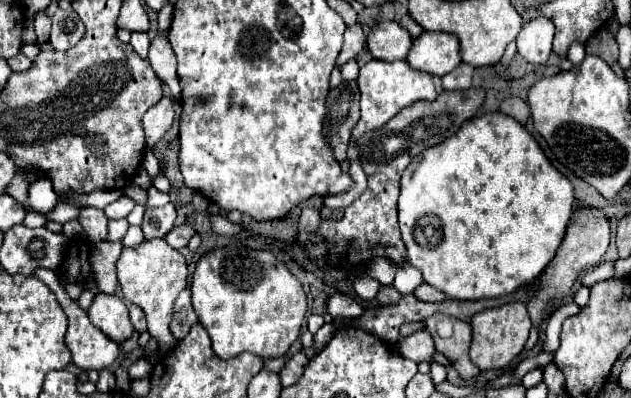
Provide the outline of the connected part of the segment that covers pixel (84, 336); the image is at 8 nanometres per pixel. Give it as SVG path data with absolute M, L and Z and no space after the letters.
M39 269L39 273L37 273L37 277L39 279L43 279L47 285L49 285L49 289L57 295L57 301L61 303L61 307L63 307L63 311L67 311L67 319L69 319L69 327L67 327L67 333L65 333L65 343L67 343L67 347L71 349L71 355L73 355L73 363L79 367L79 369L85 369L85 371L91 371L91 369L95 369L95 371L101 371L101 369L105 369L105 367L109 367L115 359L117 359L117 355L119 355L119 343L115 343L115 341L111 341L101 329L97 329L95 325L91 325L91 321L89 321L89 317L87 317L87 313L65 293L65 289L63 289L63 285L61 285L61 281L59 281L59 277L57 277L57 273L53 273L53 271L47 271L47 269Z

